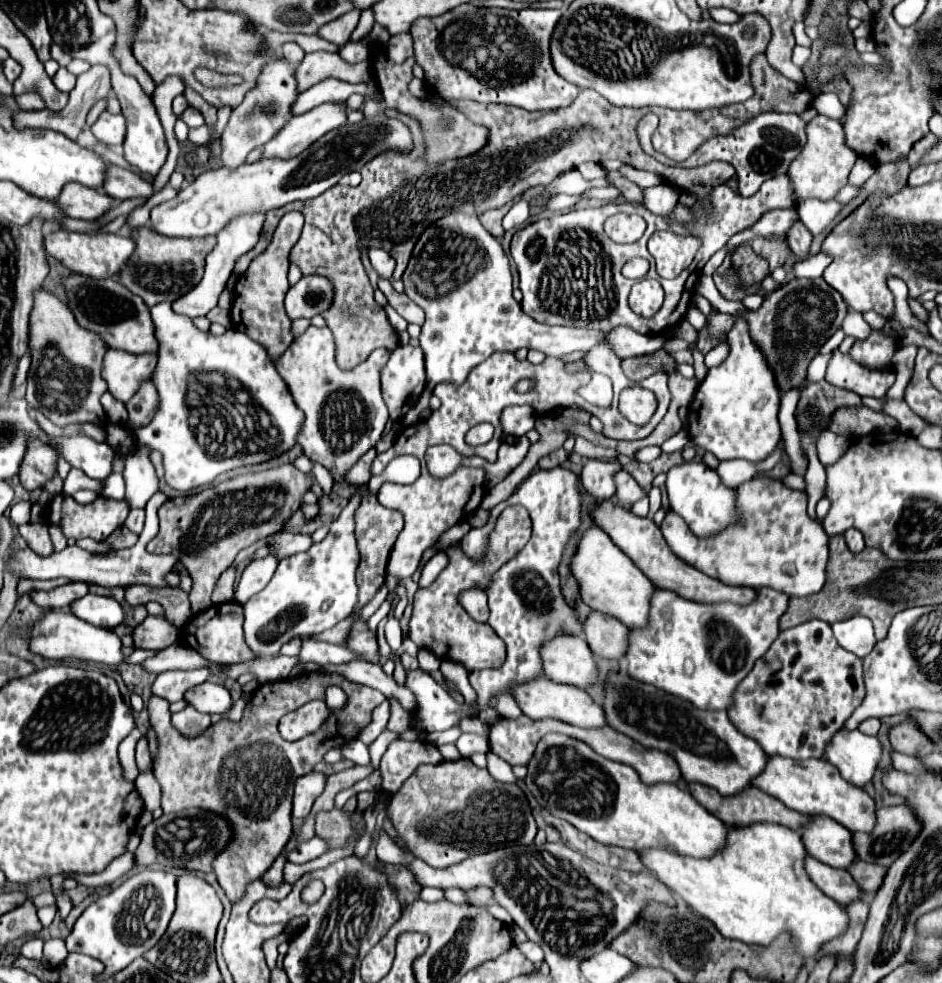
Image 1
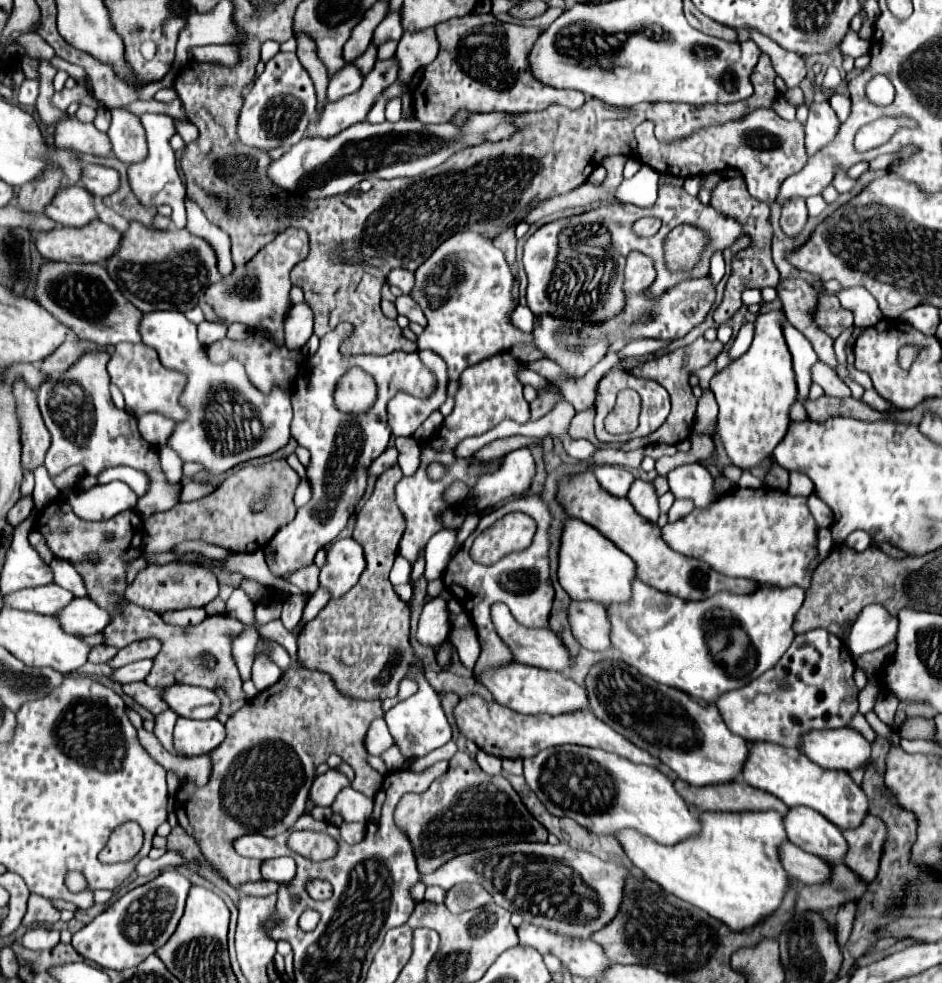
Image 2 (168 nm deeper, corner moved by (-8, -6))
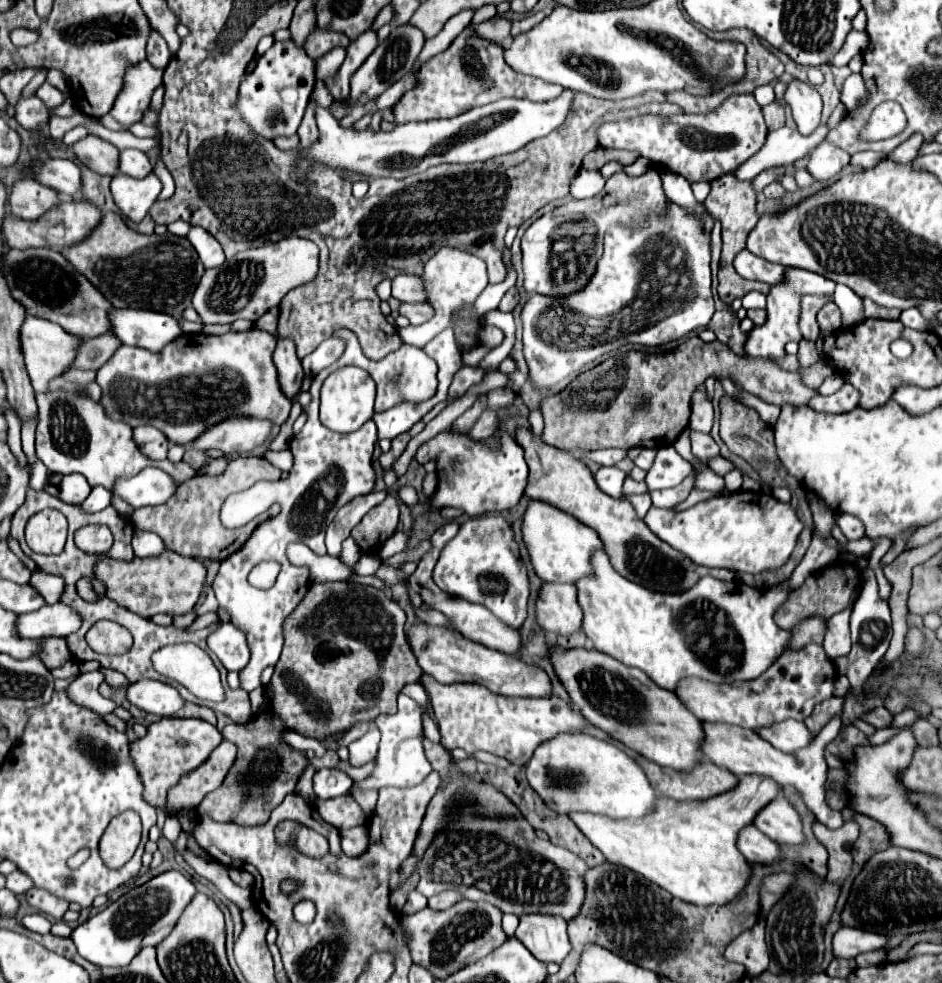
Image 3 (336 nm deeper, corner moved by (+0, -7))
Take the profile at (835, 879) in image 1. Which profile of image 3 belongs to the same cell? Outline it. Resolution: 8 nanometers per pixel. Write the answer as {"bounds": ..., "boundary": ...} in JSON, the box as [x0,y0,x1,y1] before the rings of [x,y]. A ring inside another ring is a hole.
{"bounds":[739,826,779,864],"boundary":[[[755,826],[745,828],[739,834],[739,852],[747,856],[749,862],[759,862],[759,864],[769,864],[779,858],[779,844],[773,842],[769,836],[759,832]]]}

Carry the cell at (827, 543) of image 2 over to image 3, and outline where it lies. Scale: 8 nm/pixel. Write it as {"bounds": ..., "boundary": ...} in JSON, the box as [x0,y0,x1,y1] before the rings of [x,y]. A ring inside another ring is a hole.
{"bounds":[577,550,791,690],"boundary":[[[603,550],[591,556],[593,574],[577,580],[579,606],[583,608],[583,632],[593,642],[595,650],[613,656],[615,660],[643,670],[657,686],[673,690],[677,682],[685,676],[701,676],[711,682],[735,682],[751,680],[765,672],[783,652],[791,634],[781,630],[773,622],[777,606],[781,606],[789,596],[789,586],[777,584],[769,590],[753,590],[741,580],[723,582],[711,576],[703,576],[695,588],[679,594],[651,592],[635,582],[627,582],[619,576]]]}

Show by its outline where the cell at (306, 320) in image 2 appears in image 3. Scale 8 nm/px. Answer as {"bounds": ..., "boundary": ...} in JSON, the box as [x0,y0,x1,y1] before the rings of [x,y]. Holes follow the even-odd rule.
{"bounds":[273,338,303,400],"boundary":[[[279,338],[277,348],[273,352],[273,362],[279,372],[281,392],[291,400],[297,394],[301,380],[303,380],[303,368],[301,368],[297,354],[295,354],[295,344],[291,340]]]}

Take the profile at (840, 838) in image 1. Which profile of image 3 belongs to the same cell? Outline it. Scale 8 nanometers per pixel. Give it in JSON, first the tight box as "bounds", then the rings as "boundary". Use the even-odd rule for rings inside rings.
{"bounds":[755,796,805,844],"boundary":[[[777,796],[755,816],[755,826],[779,844],[801,844],[805,840],[799,814],[783,796]]]}

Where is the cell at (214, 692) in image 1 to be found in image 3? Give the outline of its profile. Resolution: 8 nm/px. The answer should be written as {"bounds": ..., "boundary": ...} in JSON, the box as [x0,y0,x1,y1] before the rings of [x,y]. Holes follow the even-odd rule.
{"bounds":[127,680,185,716],"boundary":[[[141,680],[133,682],[127,688],[127,702],[155,716],[173,716],[183,706],[185,700],[169,684],[155,680]]]}

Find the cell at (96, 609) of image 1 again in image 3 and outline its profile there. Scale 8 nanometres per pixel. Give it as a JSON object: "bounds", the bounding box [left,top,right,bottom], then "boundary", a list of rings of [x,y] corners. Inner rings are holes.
{"bounds":[15,604,81,640],"boundary":[[[53,604],[31,614],[19,614],[15,628],[19,628],[19,636],[27,636],[27,640],[39,640],[47,636],[73,634],[79,630],[79,626],[81,618],[73,608],[65,604]]]}

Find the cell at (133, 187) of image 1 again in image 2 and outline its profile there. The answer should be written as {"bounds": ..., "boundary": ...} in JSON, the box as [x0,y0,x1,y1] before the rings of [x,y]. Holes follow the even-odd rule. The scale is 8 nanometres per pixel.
{"bounds":[83,165,119,197],"boundary":[[[103,165],[83,167],[83,187],[97,197],[107,197],[119,189],[119,173]]]}

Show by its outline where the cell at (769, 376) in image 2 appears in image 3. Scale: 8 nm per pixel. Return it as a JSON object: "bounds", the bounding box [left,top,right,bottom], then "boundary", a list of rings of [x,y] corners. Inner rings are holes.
{"bounds":[745,268,835,358],"boundary":[[[787,268],[787,280],[783,284],[773,284],[771,292],[767,294],[767,322],[761,328],[753,328],[749,334],[749,340],[745,344],[745,354],[747,356],[759,356],[759,358],[769,358],[769,356],[785,356],[783,346],[789,340],[801,340],[799,332],[799,308],[801,308],[801,298],[807,294],[833,294],[835,282],[823,278],[821,274],[803,270],[803,268]]]}

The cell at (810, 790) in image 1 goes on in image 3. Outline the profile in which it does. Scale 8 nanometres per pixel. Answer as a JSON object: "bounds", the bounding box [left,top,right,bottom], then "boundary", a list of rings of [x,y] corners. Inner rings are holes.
{"bounds":[703,716,843,828],"boundary":[[[835,716],[835,720],[829,720],[829,724],[819,732],[819,736],[807,748],[803,748],[803,752],[783,754],[781,750],[773,748],[769,742],[765,742],[763,738],[759,738],[755,732],[747,728],[735,728],[733,724],[731,726],[729,724],[703,724],[703,732],[707,732],[707,744],[703,744],[703,756],[709,758],[719,768],[725,768],[739,778],[745,774],[761,774],[761,776],[771,776],[781,788],[793,786],[821,824],[825,824],[827,828],[839,828],[843,824],[841,812],[831,810],[825,802],[827,764],[823,758],[825,746],[831,740],[835,740],[835,736],[839,734],[839,728],[841,728],[841,716]]]}

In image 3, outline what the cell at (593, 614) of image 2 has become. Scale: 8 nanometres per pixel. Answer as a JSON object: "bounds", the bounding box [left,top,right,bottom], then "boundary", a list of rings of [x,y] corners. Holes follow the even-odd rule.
{"bounds":[535,582,583,636],"boundary":[[[543,582],[535,604],[535,618],[549,636],[577,632],[581,628],[583,612],[577,604],[575,586]]]}

